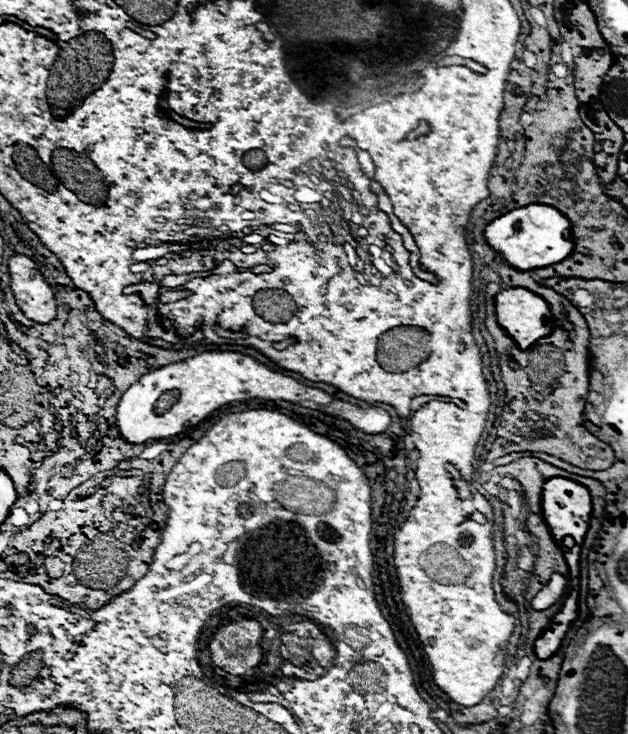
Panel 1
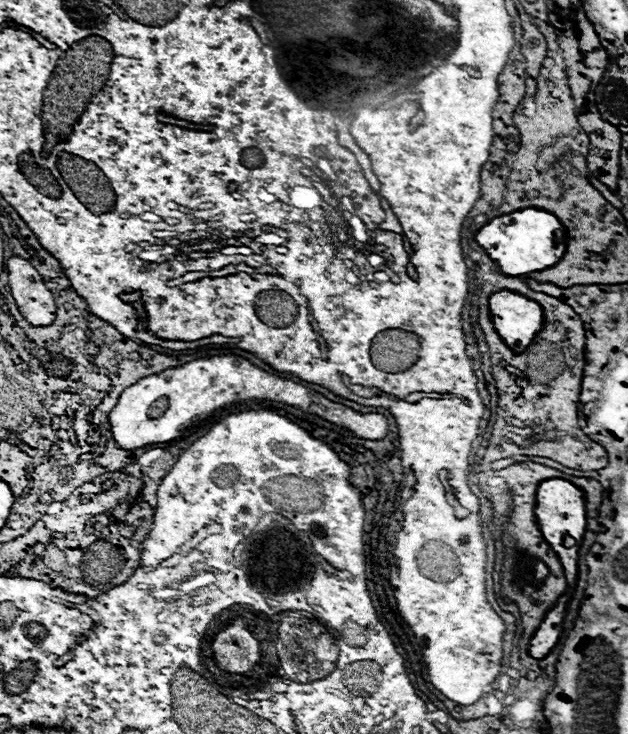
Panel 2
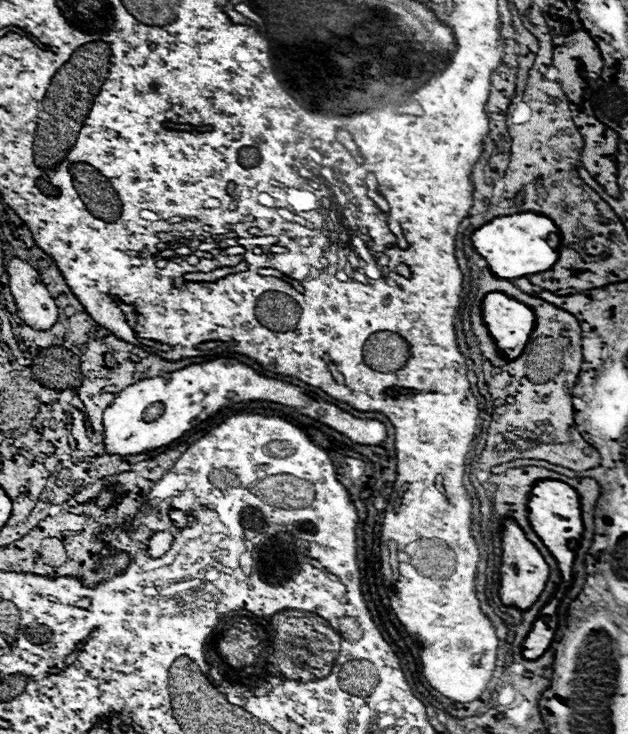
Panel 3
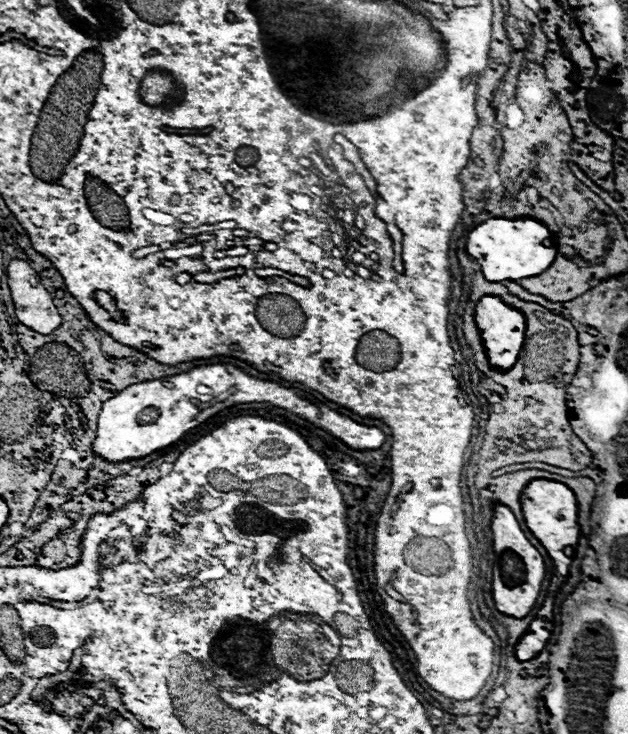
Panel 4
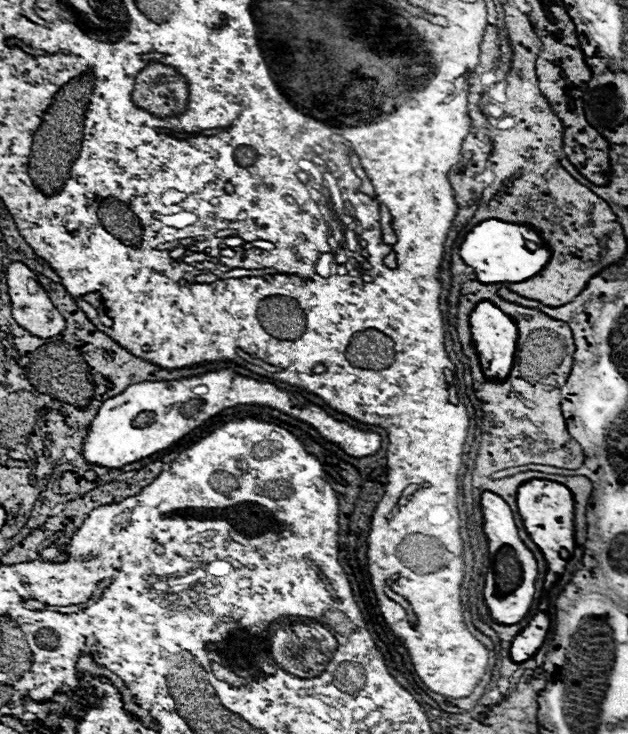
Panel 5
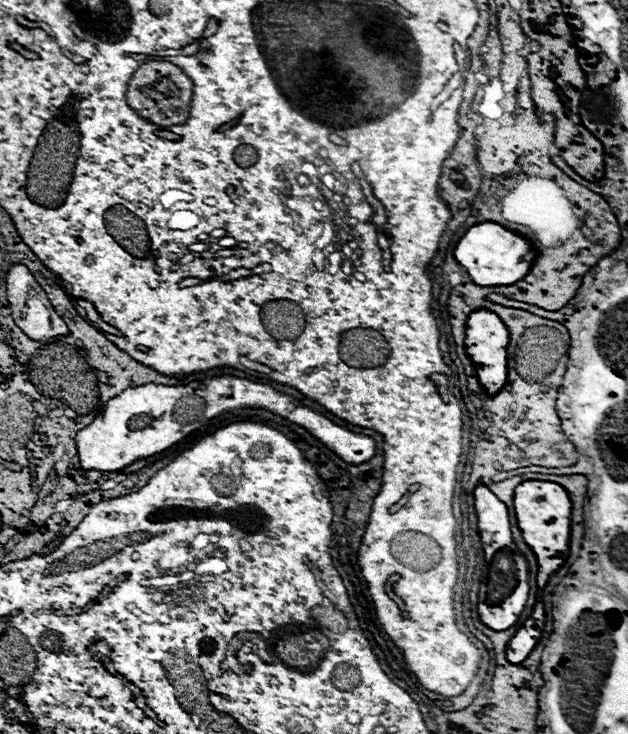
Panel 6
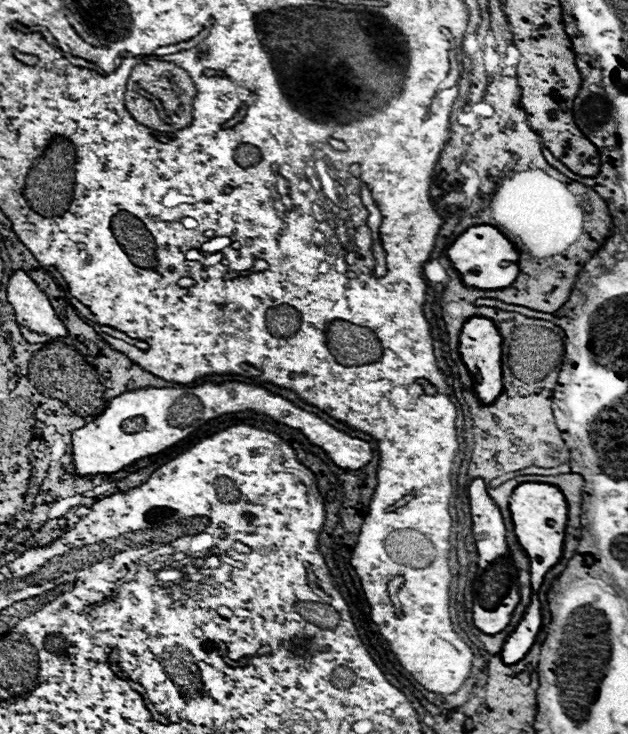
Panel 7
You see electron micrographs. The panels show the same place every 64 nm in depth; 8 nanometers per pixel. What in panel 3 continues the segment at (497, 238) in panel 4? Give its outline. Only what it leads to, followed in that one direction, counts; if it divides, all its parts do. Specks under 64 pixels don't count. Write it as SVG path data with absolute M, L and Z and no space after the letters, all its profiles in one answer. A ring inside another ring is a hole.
M522 212L522 214L500 216L500 218L490 220L488 224L480 226L472 234L470 240L472 240L474 250L486 260L492 276L512 280L512 278L522 278L522 276L544 272L556 264L558 250L554 250L548 244L550 234L554 232L558 232L558 228L554 226L550 218L542 214L534 214L534 212Z

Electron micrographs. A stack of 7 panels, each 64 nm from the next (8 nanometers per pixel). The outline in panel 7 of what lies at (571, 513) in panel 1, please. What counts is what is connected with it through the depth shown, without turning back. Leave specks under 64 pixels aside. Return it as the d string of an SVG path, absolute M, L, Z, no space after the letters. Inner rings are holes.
M526 482L512 492L508 506L514 522L514 536L530 562L531 588L532 592L536 593L542 585L544 574L548 572L550 566L558 562L562 554L564 528L568 520L568 504L556 486ZM526 538L528 538L528 544L526 544Z

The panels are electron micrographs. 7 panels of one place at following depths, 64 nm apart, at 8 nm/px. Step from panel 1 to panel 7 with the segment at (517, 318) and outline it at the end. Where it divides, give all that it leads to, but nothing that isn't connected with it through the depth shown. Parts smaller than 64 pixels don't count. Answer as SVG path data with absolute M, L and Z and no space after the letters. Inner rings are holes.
M470 318L460 332L460 358L466 364L472 380L474 380L474 392L482 404L492 404L500 392L502 392L502 362L500 362L500 344L502 338L494 326L492 320L488 318Z

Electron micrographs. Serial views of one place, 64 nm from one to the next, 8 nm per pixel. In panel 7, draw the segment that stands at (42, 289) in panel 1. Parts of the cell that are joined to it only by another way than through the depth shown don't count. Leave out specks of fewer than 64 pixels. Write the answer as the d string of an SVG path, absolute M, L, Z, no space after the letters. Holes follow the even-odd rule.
M22 270L14 272L8 282L8 300L14 308L16 324L30 344L46 344L66 336L66 326L56 316L48 296Z

